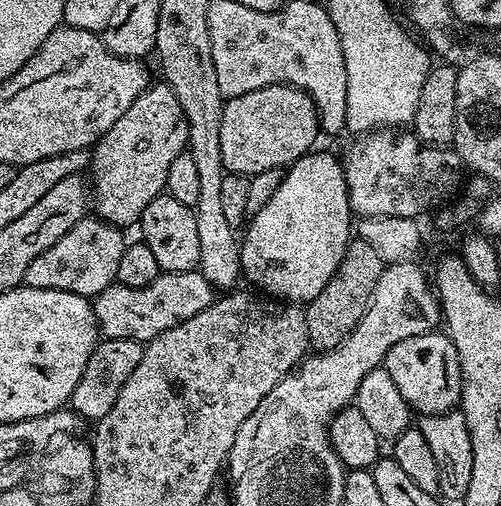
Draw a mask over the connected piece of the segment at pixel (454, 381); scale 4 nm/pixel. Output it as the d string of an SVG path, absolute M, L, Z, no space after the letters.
M435 332L433 337L434 341L411 339L396 343L396 347L388 351L384 362L388 375L392 375L400 395L404 395L411 410L427 417L451 412L462 399L462 372L456 347L445 332Z

